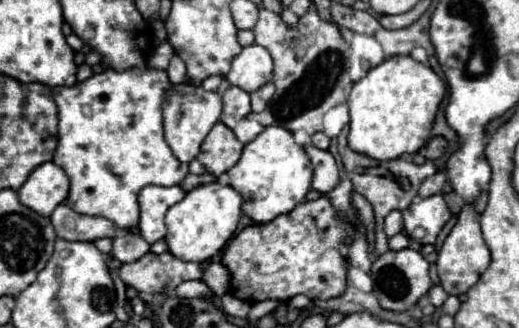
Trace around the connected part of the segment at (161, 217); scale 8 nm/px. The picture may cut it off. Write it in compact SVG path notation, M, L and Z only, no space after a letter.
M145 186L139 192L139 208L141 208L141 220L139 220L139 232L141 236L153 244L157 240L163 240L167 234L165 226L165 212L181 202L185 198L185 192L181 186Z

